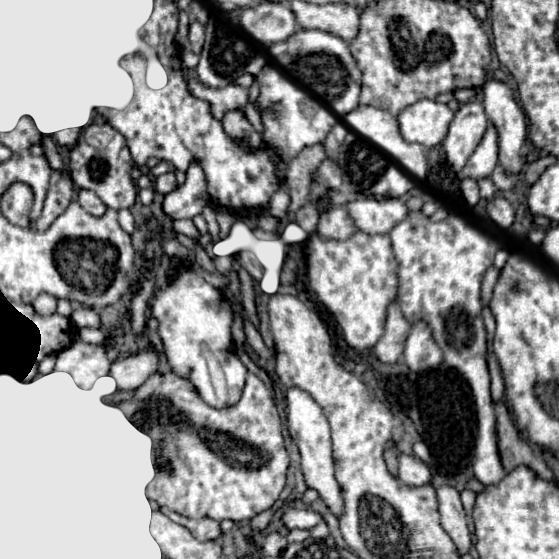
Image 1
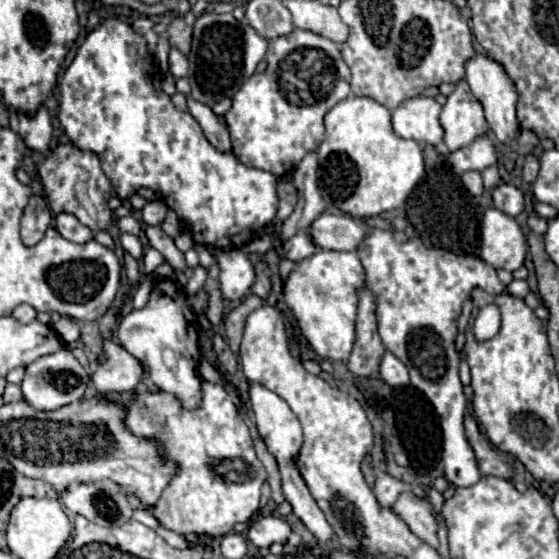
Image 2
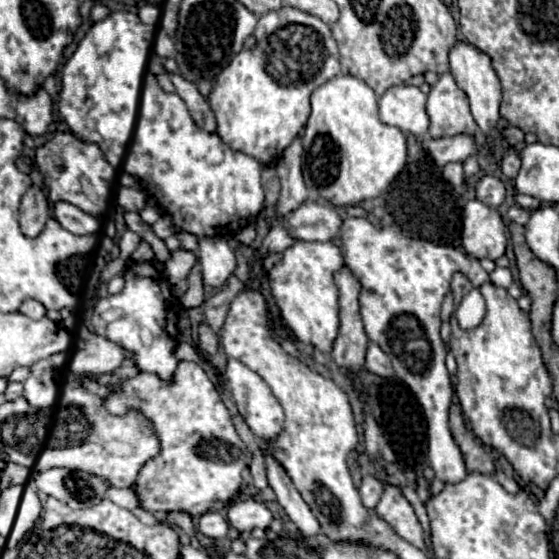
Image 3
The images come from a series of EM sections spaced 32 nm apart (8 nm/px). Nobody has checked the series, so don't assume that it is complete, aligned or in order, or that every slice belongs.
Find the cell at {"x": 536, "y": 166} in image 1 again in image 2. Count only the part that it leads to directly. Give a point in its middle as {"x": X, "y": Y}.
{"x": 530, "y": 169}

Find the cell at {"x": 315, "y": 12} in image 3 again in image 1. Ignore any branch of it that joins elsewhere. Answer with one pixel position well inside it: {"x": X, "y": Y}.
{"x": 341, "y": 19}

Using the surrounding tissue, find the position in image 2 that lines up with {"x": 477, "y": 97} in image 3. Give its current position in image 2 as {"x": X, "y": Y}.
{"x": 494, "y": 102}

